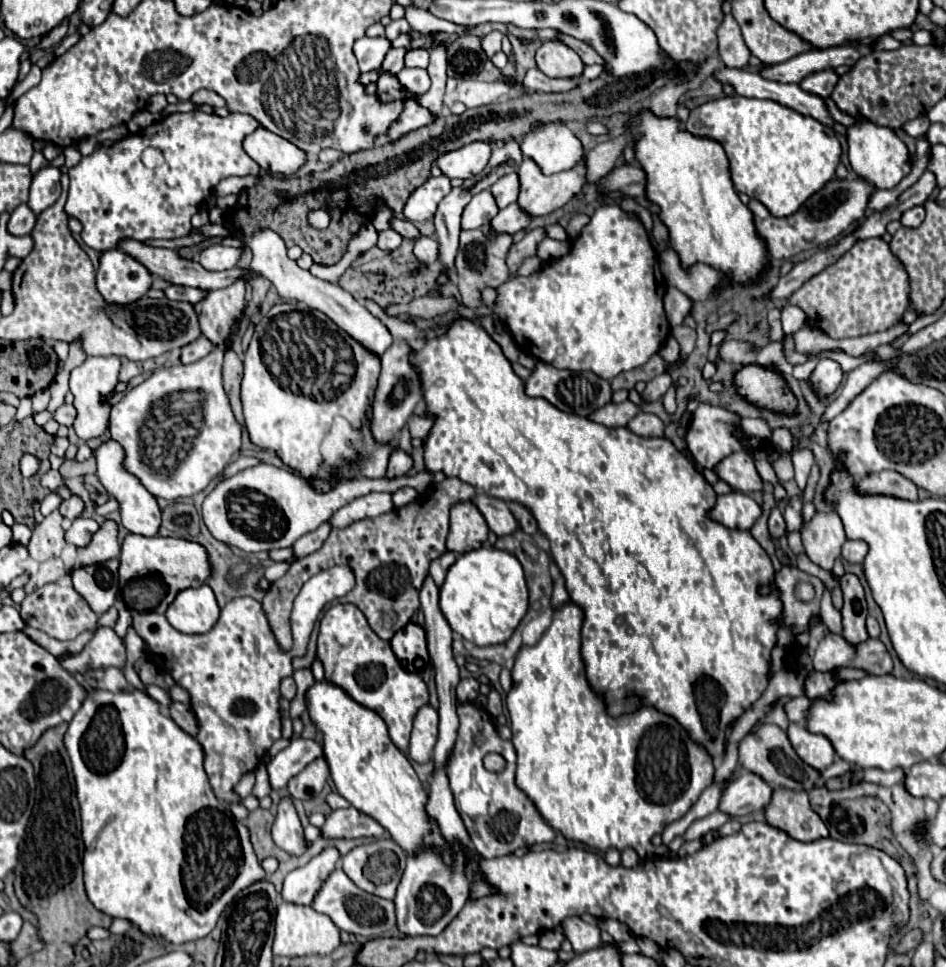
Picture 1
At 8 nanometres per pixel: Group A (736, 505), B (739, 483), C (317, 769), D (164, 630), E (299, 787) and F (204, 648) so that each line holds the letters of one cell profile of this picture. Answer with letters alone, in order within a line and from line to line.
A
B
C E
D F

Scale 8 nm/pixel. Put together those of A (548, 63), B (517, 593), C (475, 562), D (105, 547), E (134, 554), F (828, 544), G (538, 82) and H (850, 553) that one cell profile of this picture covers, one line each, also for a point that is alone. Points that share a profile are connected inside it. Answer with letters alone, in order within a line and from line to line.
A
B C
D
E
F
G
H

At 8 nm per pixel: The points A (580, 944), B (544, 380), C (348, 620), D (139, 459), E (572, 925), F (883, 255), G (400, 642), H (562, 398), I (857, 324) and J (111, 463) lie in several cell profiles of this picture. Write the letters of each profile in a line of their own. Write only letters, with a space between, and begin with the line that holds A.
A E
B H
C
D
F I
G
J

